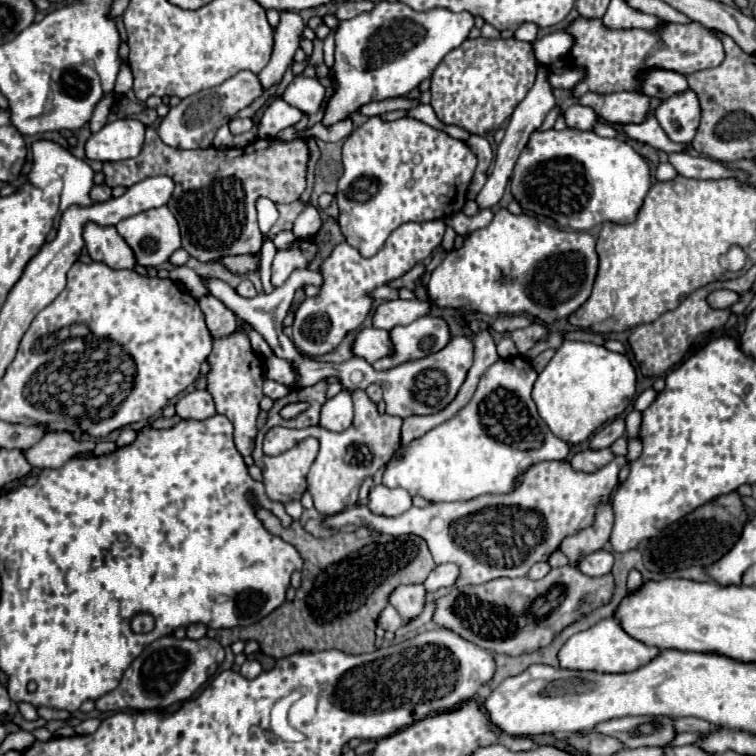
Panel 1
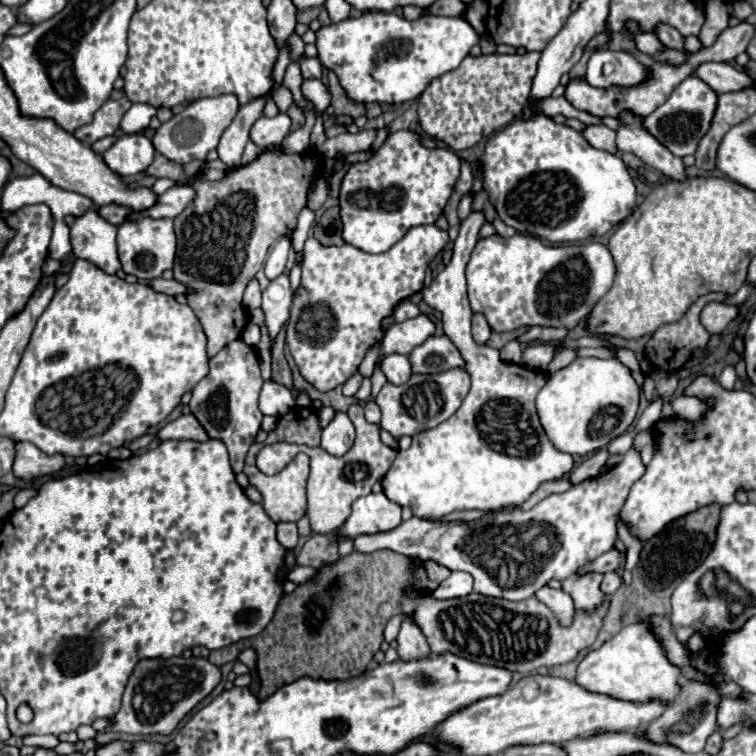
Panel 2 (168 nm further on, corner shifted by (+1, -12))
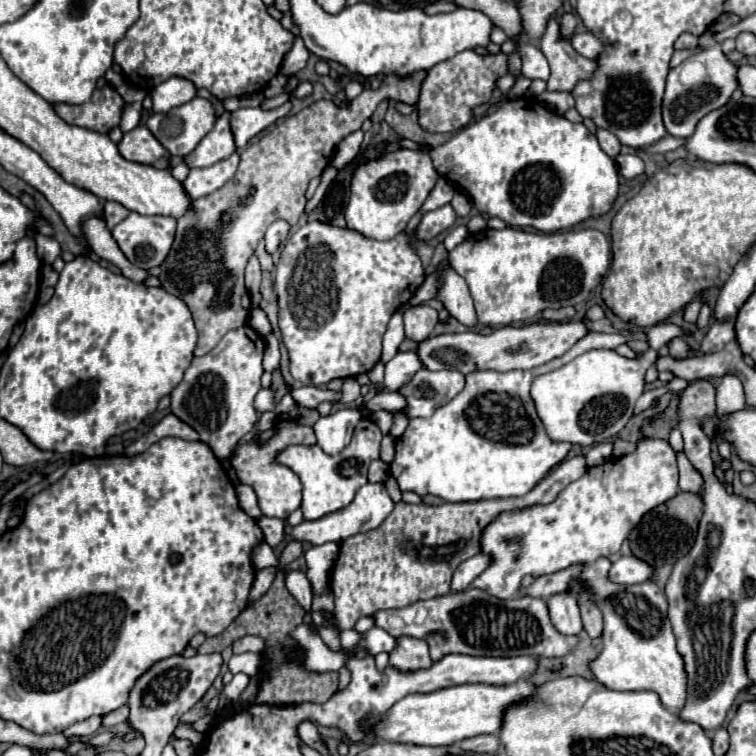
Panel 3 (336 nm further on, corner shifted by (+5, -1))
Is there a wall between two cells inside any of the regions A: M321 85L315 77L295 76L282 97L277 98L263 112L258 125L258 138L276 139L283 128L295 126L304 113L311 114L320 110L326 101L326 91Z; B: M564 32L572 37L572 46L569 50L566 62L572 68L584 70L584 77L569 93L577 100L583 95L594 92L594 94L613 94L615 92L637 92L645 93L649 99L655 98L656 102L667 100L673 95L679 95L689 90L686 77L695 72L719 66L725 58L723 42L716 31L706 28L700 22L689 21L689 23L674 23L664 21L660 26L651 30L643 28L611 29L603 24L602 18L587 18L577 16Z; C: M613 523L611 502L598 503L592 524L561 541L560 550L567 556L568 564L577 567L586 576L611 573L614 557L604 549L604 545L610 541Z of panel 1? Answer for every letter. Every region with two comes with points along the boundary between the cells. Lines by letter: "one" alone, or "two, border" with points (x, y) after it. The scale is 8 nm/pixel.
A: two, border (282, 96), (288, 103), (304, 112)
B: two, border (685, 77), (672, 70), (649, 71), (643, 77), (641, 86), (643, 92)
C: two, border (603, 549), (599, 548), (588, 552), (576, 563), (576, 566)

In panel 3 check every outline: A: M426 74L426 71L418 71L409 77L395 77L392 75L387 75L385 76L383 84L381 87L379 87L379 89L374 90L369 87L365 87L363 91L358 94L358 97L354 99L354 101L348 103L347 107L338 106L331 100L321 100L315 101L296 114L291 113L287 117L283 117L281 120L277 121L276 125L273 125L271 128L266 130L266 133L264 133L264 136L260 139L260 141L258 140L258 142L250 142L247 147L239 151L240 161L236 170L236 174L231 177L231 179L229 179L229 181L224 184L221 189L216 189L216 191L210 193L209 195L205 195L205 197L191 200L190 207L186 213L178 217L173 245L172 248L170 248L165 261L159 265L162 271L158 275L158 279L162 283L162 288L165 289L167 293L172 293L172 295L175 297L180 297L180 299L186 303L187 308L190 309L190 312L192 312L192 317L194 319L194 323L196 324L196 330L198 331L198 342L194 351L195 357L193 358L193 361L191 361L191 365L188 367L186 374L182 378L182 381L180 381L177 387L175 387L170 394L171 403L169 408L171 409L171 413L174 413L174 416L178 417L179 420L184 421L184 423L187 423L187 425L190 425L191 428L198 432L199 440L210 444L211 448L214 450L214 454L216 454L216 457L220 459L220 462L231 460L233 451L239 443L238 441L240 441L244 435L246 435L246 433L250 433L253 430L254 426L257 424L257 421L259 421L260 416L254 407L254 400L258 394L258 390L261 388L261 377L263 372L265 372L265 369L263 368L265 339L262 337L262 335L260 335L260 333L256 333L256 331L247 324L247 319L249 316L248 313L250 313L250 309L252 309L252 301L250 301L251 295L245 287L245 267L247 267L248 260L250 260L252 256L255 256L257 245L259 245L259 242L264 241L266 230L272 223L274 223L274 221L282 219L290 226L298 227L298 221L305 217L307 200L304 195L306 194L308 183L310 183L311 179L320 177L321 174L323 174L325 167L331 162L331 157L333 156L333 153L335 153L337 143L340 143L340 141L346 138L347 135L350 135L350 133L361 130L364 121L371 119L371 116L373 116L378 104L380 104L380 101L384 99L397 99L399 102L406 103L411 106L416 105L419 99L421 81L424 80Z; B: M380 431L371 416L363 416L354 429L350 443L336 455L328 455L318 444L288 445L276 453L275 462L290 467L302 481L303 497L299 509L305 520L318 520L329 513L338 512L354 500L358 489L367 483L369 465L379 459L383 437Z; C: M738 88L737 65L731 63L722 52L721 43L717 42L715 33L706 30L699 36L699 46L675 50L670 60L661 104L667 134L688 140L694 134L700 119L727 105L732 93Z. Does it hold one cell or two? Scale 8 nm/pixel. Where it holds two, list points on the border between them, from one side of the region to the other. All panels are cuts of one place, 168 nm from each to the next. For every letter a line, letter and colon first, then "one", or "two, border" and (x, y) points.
A: two, border (246, 324), (232, 328), (207, 353), (195, 357)
B: one
C: two, border (700, 45), (697, 52), (669, 68)

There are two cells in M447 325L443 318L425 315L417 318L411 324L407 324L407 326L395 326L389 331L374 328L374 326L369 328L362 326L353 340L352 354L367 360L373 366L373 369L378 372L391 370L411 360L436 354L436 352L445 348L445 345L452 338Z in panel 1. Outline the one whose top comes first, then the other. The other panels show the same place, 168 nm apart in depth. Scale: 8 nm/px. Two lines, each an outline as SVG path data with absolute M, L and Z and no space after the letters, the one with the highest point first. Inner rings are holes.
M425 315L407 324L389 330L392 342L391 353L373 362L378 372L391 370L411 360L436 354L445 348L452 338L449 326L443 318Z
M360 327L353 340L352 354L367 360L371 365L391 353L392 342L388 330Z

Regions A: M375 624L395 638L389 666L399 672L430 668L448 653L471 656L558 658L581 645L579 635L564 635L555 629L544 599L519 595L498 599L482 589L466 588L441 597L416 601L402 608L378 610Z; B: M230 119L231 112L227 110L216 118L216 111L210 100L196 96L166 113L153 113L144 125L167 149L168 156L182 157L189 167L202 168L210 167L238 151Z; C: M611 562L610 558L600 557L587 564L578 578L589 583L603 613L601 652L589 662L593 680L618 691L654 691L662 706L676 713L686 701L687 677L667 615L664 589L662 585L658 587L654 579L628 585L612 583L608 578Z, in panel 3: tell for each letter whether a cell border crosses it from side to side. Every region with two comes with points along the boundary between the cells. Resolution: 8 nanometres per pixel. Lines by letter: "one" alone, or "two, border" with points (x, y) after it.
A: two, border (395, 638), (401, 635), (420, 638), (427, 645), (430, 658), (433, 661)
B: two, border (217, 118), (213, 126), (184, 159)
C: one

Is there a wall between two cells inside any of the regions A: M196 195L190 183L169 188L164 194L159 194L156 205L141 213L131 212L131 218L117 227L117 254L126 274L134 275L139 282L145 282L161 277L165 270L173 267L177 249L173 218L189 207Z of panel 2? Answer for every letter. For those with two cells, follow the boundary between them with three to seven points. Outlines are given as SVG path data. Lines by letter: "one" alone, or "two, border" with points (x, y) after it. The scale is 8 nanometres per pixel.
A: two, border (131, 218), (146, 215), (155, 218), (172, 218)

